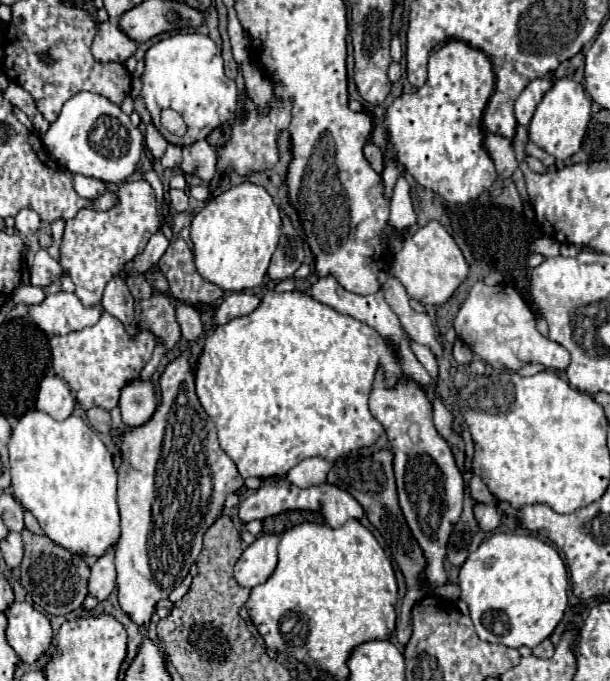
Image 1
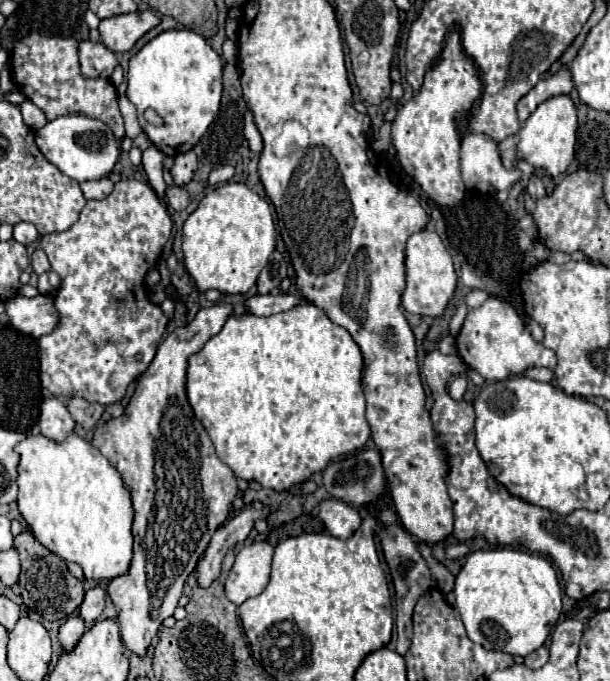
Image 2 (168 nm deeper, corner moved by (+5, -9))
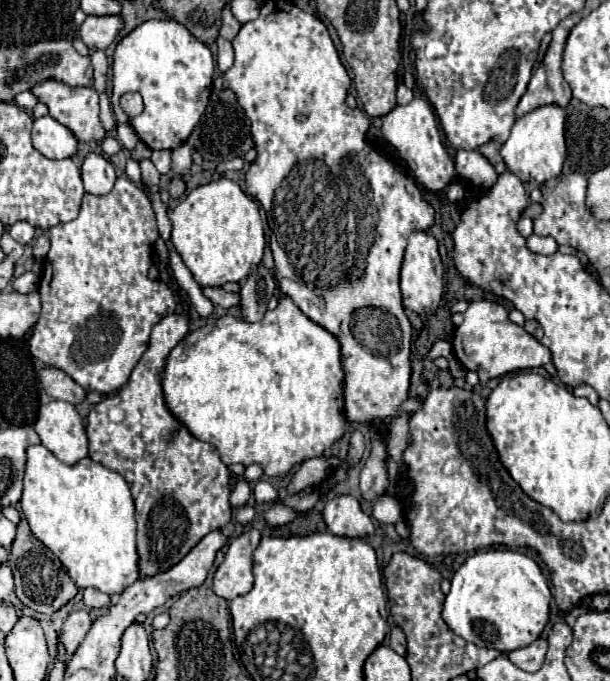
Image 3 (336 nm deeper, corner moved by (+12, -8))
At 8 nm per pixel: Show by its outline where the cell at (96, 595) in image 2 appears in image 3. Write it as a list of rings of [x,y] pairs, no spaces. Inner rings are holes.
[[[72,612],[68,616],[68,620],[62,624],[60,642],[64,644],[68,656],[72,656],[76,652],[78,644],[84,640],[90,626],[92,626],[92,618],[88,612]]]

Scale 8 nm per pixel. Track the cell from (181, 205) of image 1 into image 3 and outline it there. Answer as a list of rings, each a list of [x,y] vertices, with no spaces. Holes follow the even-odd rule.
[[[172,176],[172,178],[168,180],[170,198],[180,198],[180,196],[184,194],[184,190],[186,190],[186,184],[184,184],[184,180],[182,180],[180,176]]]

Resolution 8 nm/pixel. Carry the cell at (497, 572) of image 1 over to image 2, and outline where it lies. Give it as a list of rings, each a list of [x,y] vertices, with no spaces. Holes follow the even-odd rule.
[[[481,549],[471,553],[455,579],[453,593],[469,639],[483,645],[485,649],[503,651],[513,657],[525,657],[537,651],[549,637],[562,611],[562,588],[559,587],[559,579],[551,563],[543,557],[513,549]]]

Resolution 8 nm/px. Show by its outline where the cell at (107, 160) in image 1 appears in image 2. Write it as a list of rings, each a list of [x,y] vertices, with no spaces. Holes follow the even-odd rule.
[[[71,113],[49,121],[43,129],[35,133],[35,139],[45,159],[77,183],[109,177],[115,163],[119,161],[119,139],[113,135],[107,123],[93,119],[85,113]]]

